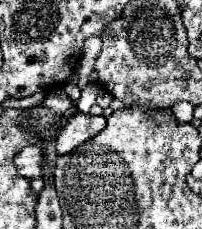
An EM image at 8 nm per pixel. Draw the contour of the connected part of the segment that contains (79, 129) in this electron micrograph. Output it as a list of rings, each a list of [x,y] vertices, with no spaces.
[[[90,113],[72,115],[56,137],[56,155],[70,153],[84,141],[98,135],[104,127],[106,127],[106,119],[102,115],[100,117],[94,117]]]

